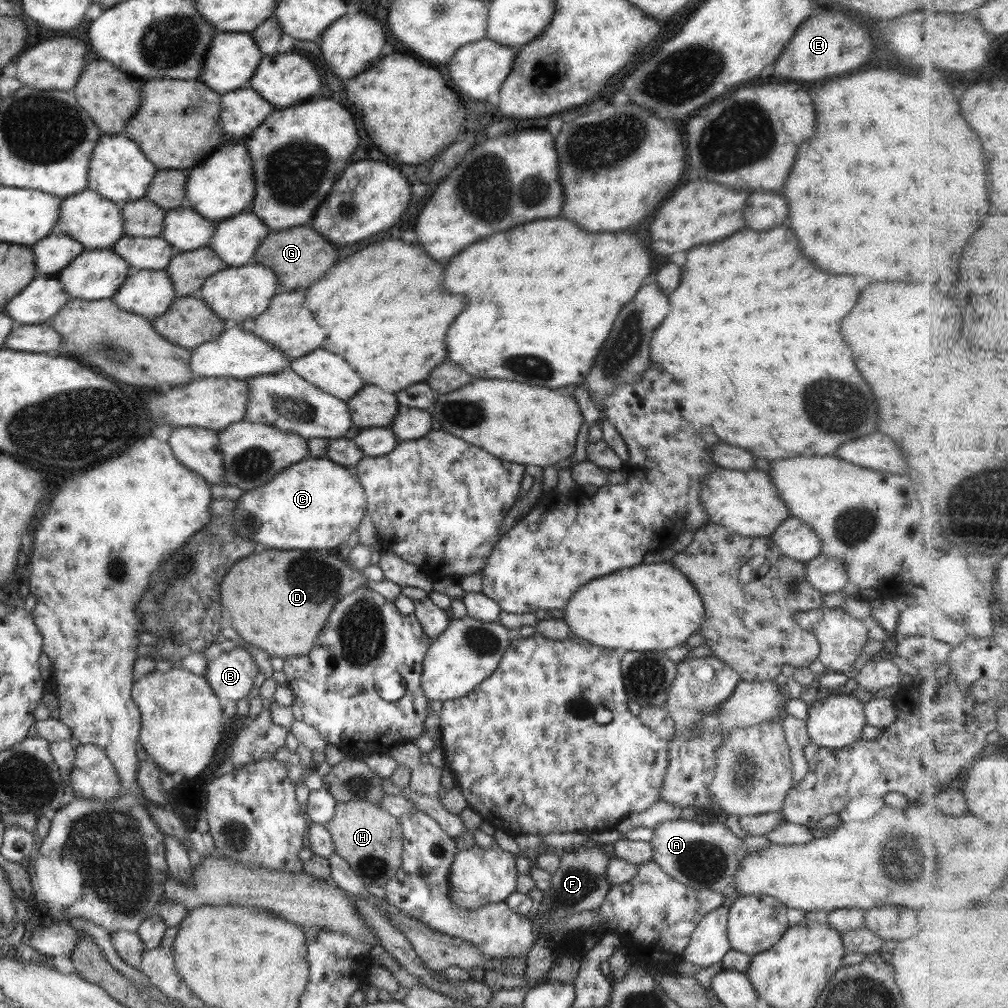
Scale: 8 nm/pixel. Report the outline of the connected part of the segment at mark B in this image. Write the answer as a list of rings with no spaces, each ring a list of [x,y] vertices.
[[[232,648],[208,660],[202,675],[219,699],[237,701],[248,694],[258,672],[245,649]]]

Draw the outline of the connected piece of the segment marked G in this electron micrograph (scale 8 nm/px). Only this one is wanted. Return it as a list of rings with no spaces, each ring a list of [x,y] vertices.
[[[302,224],[285,230],[270,231],[253,252],[251,262],[270,268],[276,282],[281,285],[281,292],[289,292],[293,288],[307,288],[311,280],[317,280],[335,264],[335,248],[315,233],[309,225]]]

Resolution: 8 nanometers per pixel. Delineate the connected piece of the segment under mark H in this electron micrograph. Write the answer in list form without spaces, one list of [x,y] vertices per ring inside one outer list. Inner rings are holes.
[[[363,800],[336,803],[333,816],[329,822],[324,824],[324,827],[330,835],[334,854],[347,862],[350,869],[363,881],[363,884],[383,887],[397,874],[402,855],[401,827],[398,819],[379,808],[377,804]]]

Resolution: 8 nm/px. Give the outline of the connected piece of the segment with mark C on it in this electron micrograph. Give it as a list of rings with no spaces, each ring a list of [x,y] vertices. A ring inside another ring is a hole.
[[[303,458],[299,462],[284,468],[281,472],[275,474],[266,483],[259,485],[257,488],[245,491],[245,494],[241,494],[237,498],[237,504],[234,504],[234,509],[232,512],[232,534],[236,536],[237,539],[247,541],[250,539],[255,544],[263,544],[265,548],[275,548],[275,550],[319,550],[319,548],[335,548],[343,540],[346,540],[347,536],[351,534],[353,530],[357,530],[357,525],[359,520],[363,519],[366,512],[365,499],[363,499],[363,489],[360,488],[357,479],[354,477],[354,473],[348,472],[349,468],[341,466],[340,464],[335,464],[327,458]]]

